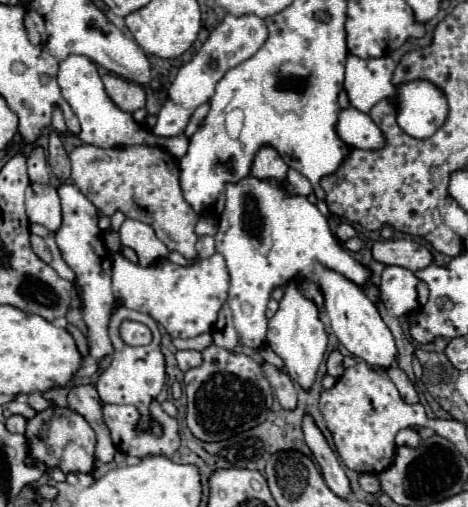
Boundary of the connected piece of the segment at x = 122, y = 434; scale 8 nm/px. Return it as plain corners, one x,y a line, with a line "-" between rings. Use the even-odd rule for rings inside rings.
157,401
151,403
151,415
153,419
163,425
165,433
161,437
155,437
151,433
139,433
135,429
137,421
139,421
139,411
133,405
103,405
103,417
105,417
105,425
111,431
111,439
115,443
115,447
127,455
135,455
135,457
147,457
147,455
165,455
171,457
177,449
179,449
179,425
175,417
169,417
161,405

